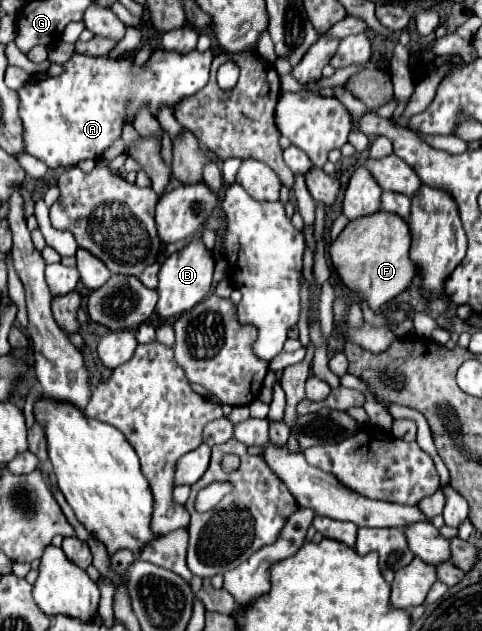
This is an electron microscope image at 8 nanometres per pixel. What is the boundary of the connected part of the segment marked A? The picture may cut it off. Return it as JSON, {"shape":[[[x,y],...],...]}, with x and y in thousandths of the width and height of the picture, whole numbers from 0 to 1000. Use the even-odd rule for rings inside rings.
{"shape":[[[324,81],[295,106],[282,106],[270,94],[224,94],[224,90],[178,90],[178,87],[149,87],[145,97],[133,100],[133,116],[120,122],[95,122],[87,128],[58,128],[46,135],[33,147],[41,154],[41,189],[50,198],[46,223],[50,239],[66,249],[83,252],[100,265],[141,265],[158,261],[170,252],[203,252],[216,236],[228,233],[228,227],[249,217],[253,211],[253,192],[261,185],[278,185],[286,170],[295,163],[311,166],[315,182],[324,182],[328,166],[361,170],[373,157],[394,154],[411,147],[432,132],[432,113],[440,100],[440,81],[394,81],[386,87],[349,84],[349,81]],[[261,163],[274,163],[274,170],[261,176]]]}

